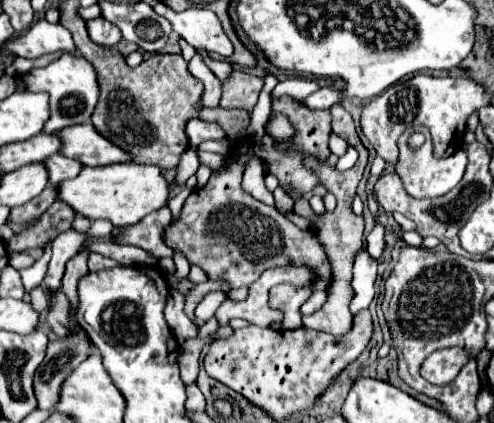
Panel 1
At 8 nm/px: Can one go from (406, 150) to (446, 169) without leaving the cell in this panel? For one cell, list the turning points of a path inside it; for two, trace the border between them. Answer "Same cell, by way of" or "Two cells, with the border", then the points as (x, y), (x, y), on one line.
Same cell, by way of (425, 169)

